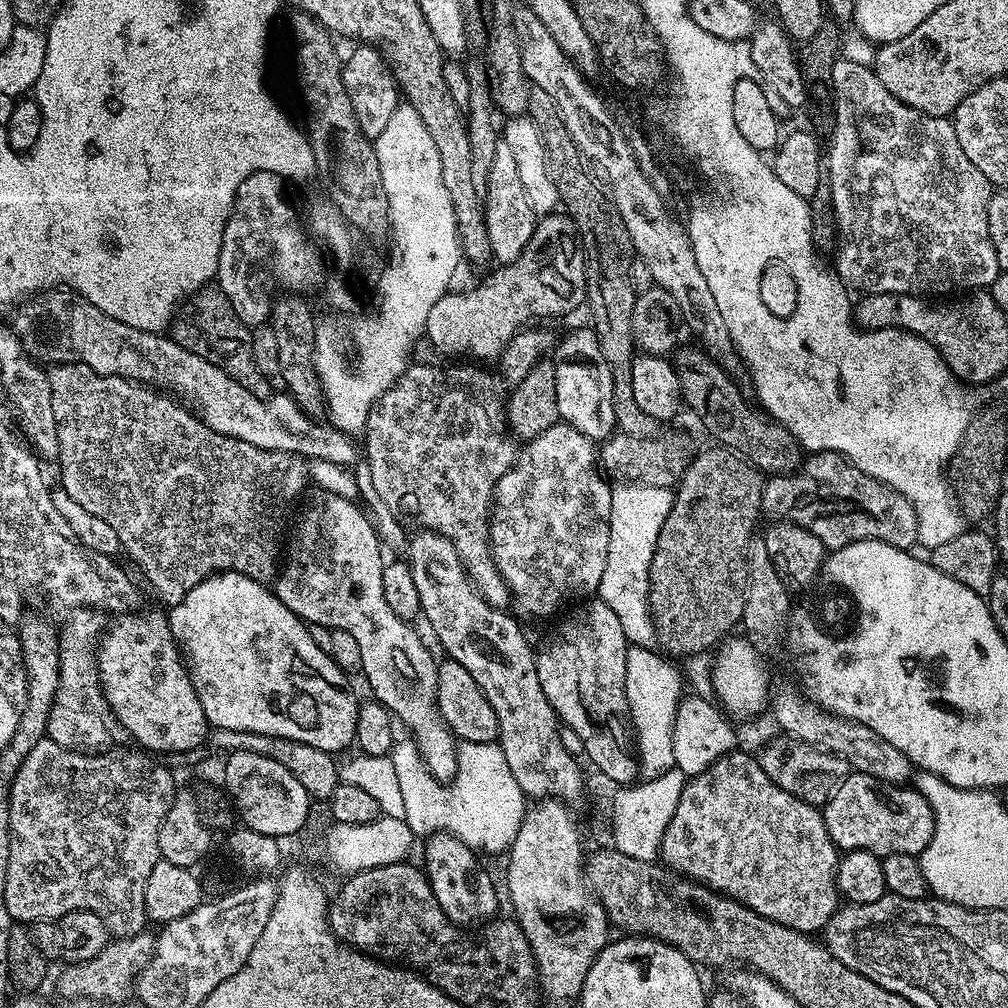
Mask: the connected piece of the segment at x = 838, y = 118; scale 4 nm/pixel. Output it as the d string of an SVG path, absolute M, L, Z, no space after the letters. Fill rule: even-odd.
M843 58L837 59L834 66L834 123L830 129L832 145L826 148L826 184L832 187L832 208L836 211L836 224L840 227L840 253L836 256L835 275L853 289L861 288L861 293L889 292L890 294L948 294L951 288L968 288L964 290L984 290L995 281L1001 273L998 258L994 258L994 242L990 242L990 226L988 225L988 200L994 188L966 158L962 146L958 143L956 125L951 119L942 116L927 116L925 112L906 106L876 76L869 65L850 62Z

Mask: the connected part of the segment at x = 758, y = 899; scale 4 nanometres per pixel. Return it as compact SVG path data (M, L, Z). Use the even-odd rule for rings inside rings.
M740 751L728 752L722 758L714 761L705 772L691 777L685 783L682 798L678 798L678 810L674 810L674 818L670 818L670 826L666 826L666 834L662 838L660 856L663 863L673 872L679 872L681 876L688 876L691 880L699 880L700 883L708 885L715 892L723 892L724 895L731 896L733 900L739 901L750 910L770 918L775 924L781 924L805 934L819 933L827 928L828 920L836 913L838 907L836 868L840 865L841 853L826 830L826 822L821 809L817 805L802 802L798 798L786 794L786 790L774 786L774 782L770 782L770 778L766 778L766 770L762 770L759 759L755 755L747 756L746 753Z

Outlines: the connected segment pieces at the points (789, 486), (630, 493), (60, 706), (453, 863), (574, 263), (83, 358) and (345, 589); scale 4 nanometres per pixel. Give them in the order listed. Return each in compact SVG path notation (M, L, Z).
M813 452L803 461L799 470L792 473L791 476L774 476L769 475L764 481L764 489L762 490L762 502L760 503L761 513L765 517L769 516L769 521L783 522L786 524L797 524L805 528L810 534L814 534L814 538L818 538L824 543L825 549L843 550L851 544L863 544L865 542L879 542L881 544L889 544L894 550L912 550L918 544L918 514L914 510L914 506L908 501L902 493L894 490L889 484L883 484L878 478L874 478L870 474L866 474L862 470L855 468L850 460L845 460L839 456L837 452Z
M620 482L612 490L610 550L606 554L606 570L602 570L598 596L614 610L627 643L638 648L655 649L658 644L656 623L648 610L650 562L654 558L658 534L672 509L673 495L671 487L656 482Z
M72 614L72 624L60 626L59 631L59 684L52 705L47 737L64 749L82 751L86 754L105 753L113 742L127 741L128 735L123 725L116 721L115 714L104 696L103 684L100 681L99 667L90 664L90 636L82 634L86 618Z
M447 834L427 837L426 844L428 846L422 866L434 890L434 898L438 898L438 906L442 906L448 921L464 930L468 930L471 924L483 925L491 921L497 915L495 912L500 908L500 900L496 897L491 874L480 868L479 862L476 861L479 860L477 853L463 844L457 836Z
M553 213L547 216L541 217L537 223L534 230L534 234L531 235L530 241L523 248L521 254L517 259L511 261L510 263L504 262L496 270L492 271L476 288L470 288L462 292L456 292L457 290L449 291L448 294L444 295L434 302L433 309L431 309L427 315L426 326L425 326L425 339L430 340L431 344L442 354L446 356L458 356L460 354L468 354L472 352L478 358L484 358L486 360L492 358L492 360L499 359L501 353L504 352L506 346L512 341L514 334L525 327L533 318L533 316L538 316L544 318L546 316L560 316L566 314L579 305L580 307L587 301L587 292L585 290L585 262L583 253L579 247L579 241L577 237L572 233L571 223L568 218L561 213Z
M45 290L25 299L16 310L16 317L13 318L12 324L10 323L11 331L16 333L25 354L41 366L85 364L90 366L90 370L103 376L120 376L123 380L134 380L141 384L155 386L160 390L167 390L185 401L193 400L188 402L195 406L200 418L212 431L223 436L233 436L235 440L250 442L250 446L258 446L267 452L270 450L292 452L295 456L305 457L309 461L321 460L349 466L357 463L355 444L357 441L329 422L323 419L315 420L317 417L305 412L291 395L273 394L266 400L258 398L250 394L246 386L238 386L238 382L234 382L234 378L230 378L226 370L218 370L214 362L206 362L206 358L186 350L186 346L173 340L171 335L161 334L156 330L126 326L126 322L118 322L110 318L110 314L98 310L98 306L86 302L86 298L82 298L74 291Z
M319 490L314 494L307 502L297 526L295 523L293 527L288 542L290 550L288 552L287 549L282 571L274 581L276 597L305 624L346 630L346 634L354 637L354 642L358 642L358 650L362 650L362 676L368 679L368 684L372 687L371 695L383 704L397 721L400 719L408 727L407 735L416 744L428 773L435 780L451 782L458 770L458 741L438 710L438 660L437 657L432 657L432 652L424 645L423 638L412 629L413 625L394 614L389 603L383 598L382 574L385 561L380 550L382 542L375 525L355 501Z

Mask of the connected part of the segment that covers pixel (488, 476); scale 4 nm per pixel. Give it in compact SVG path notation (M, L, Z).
M413 363L396 384L377 398L370 410L366 429L366 465L374 489L378 490L379 497L390 510L400 518L409 516L414 523L420 524L416 526L421 529L446 537L458 550L464 568L484 601L492 608L508 610L511 604L513 607L514 597L492 557L491 519L496 487L516 465L518 444L509 427L509 397L505 381L493 372L483 372L480 368L435 368L432 364Z

